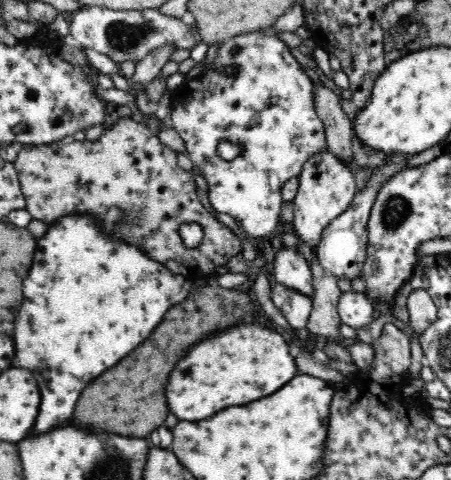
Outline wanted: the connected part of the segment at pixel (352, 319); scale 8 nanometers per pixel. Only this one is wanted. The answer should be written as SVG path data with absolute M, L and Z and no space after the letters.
M355 290L341 293L337 305L342 323L353 329L365 329L373 323L375 308L373 303L364 293Z

